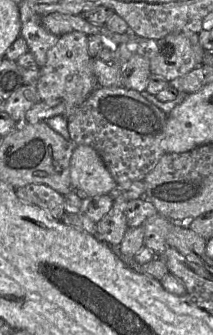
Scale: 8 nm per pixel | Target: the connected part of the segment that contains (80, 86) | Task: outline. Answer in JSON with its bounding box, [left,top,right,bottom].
[36,31,97,117]

